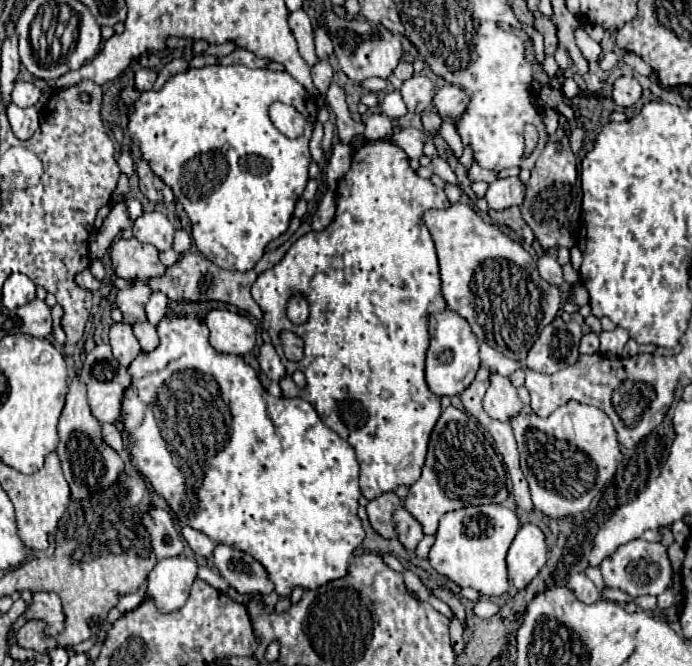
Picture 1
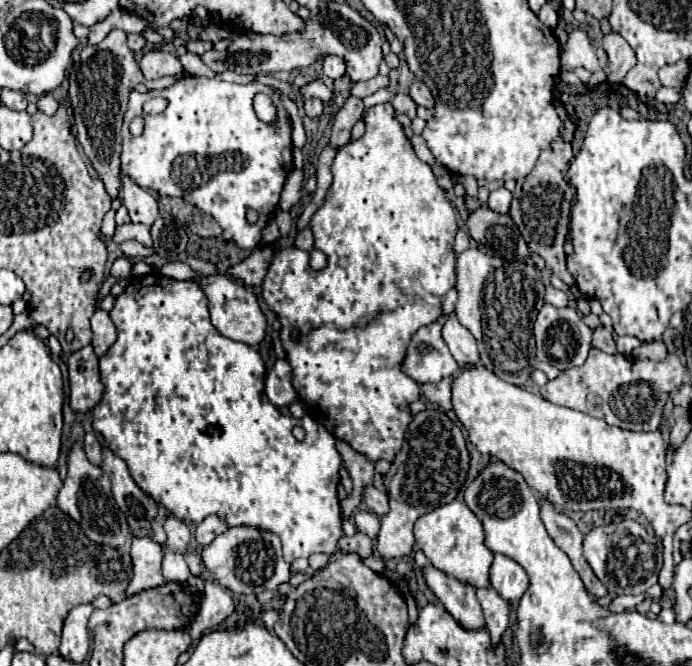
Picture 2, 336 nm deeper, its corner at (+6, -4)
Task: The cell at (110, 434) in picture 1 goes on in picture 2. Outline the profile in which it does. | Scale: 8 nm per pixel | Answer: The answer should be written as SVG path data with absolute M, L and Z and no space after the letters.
M87 433L85 439L83 439L83 451L87 455L87 459L93 463L93 465L101 465L101 445L97 441L97 437L93 433Z

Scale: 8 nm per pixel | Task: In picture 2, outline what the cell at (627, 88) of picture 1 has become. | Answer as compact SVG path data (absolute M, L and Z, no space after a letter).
M611 31L603 37L603 49L609 55L609 69L611 69L609 81L611 83L621 83L623 77L627 75L627 71L635 65L635 51L615 31Z

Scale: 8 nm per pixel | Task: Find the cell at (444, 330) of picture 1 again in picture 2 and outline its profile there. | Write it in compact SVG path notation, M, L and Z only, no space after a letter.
M441 321L419 327L407 345L403 371L417 383L435 383L459 371L441 337Z

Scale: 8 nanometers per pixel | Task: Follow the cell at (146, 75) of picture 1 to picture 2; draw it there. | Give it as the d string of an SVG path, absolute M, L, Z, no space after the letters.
M149 51L139 61L145 79L161 79L165 75L176 75L184 71L181 62L165 51Z

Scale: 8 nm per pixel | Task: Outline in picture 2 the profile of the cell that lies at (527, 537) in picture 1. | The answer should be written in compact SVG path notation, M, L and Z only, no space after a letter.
M495 555L489 571L489 581L505 601L519 601L529 587L525 569L505 555Z

